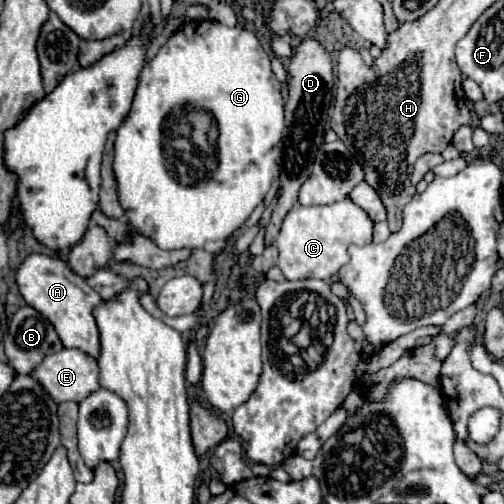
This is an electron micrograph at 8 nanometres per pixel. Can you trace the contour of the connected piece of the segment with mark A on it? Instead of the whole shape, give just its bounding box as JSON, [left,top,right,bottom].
[16,254,102,358]

